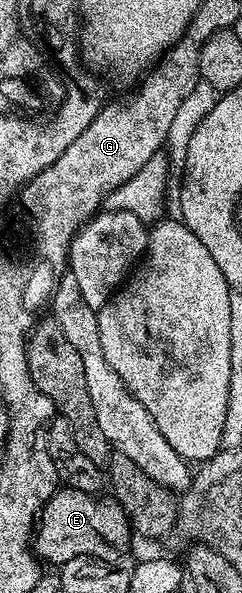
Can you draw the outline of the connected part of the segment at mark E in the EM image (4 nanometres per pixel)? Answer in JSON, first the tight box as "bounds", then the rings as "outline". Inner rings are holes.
{"bounds":[34,486,134,566],"outline":[[[67,486],[57,487],[34,525],[34,552],[45,565],[59,566],[75,556],[115,562],[125,555],[124,547],[134,536],[128,515],[120,504],[100,499],[104,498]]]}

